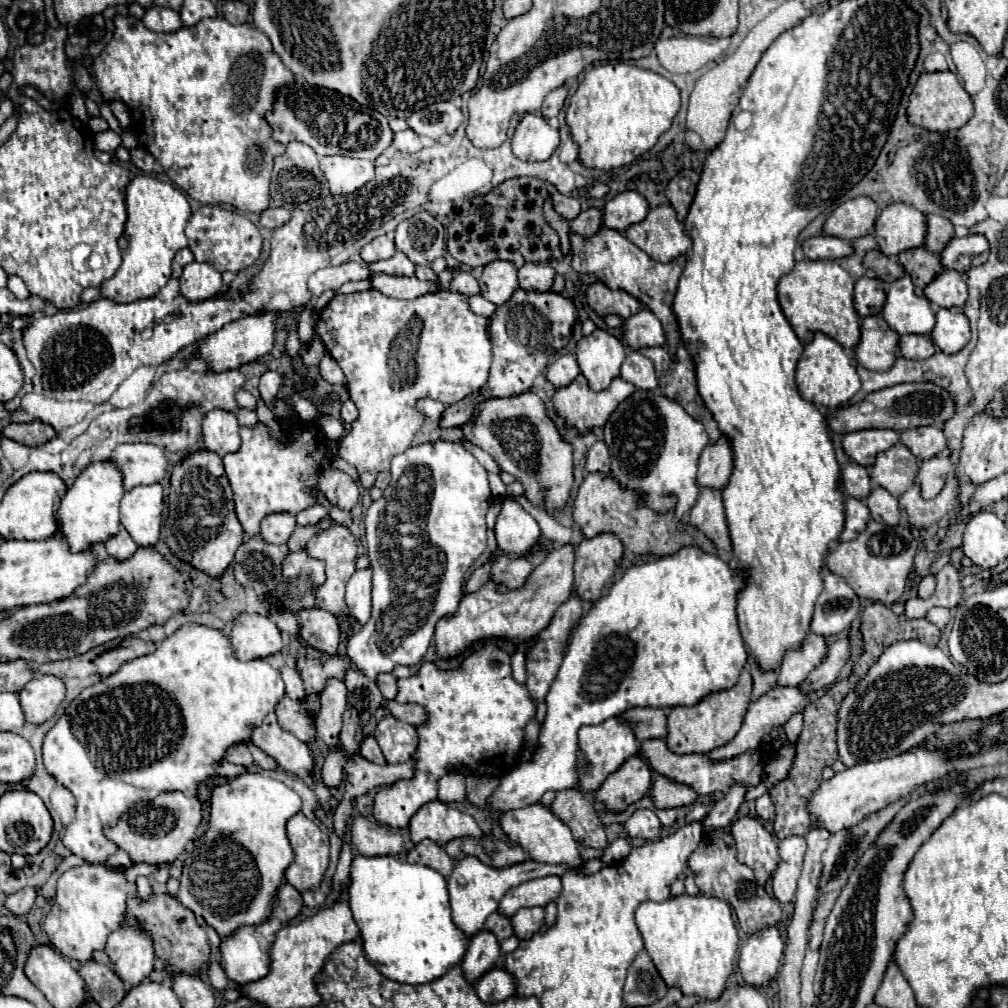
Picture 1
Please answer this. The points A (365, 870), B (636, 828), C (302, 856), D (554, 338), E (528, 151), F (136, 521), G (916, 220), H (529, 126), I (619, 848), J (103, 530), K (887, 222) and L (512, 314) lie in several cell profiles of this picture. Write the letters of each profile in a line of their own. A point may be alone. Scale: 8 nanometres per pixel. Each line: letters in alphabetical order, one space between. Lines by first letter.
A
B
C
D L
E H
F
G K
I
J

